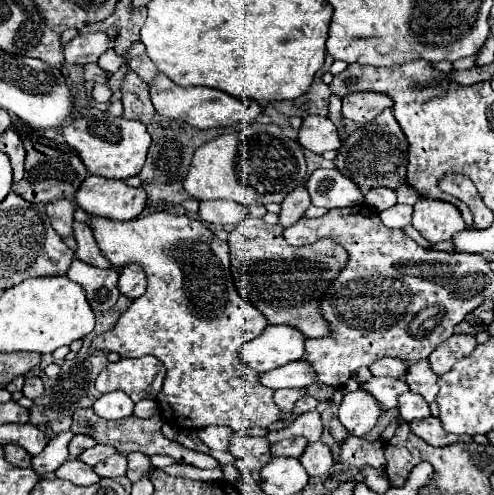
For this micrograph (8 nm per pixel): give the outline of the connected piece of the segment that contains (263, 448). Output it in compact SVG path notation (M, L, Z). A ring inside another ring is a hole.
M236 433L230 447L232 455L236 457L236 467L240 471L260 471L274 455L270 453L270 443L264 437L248 437Z

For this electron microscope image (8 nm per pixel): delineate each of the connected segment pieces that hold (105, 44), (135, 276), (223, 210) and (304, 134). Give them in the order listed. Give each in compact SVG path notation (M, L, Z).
M88 33L76 35L72 41L64 43L64 63L66 65L88 65L96 63L98 57L110 49L112 41L106 33Z
M126 265L120 273L120 281L118 281L118 289L120 293L136 299L146 291L146 277L144 277L144 269L142 265Z
M202 201L200 203L200 217L206 223L226 225L226 223L240 223L246 215L244 207L236 205L234 201Z
M308 115L298 131L298 143L314 153L340 149L340 137L336 125L328 117Z

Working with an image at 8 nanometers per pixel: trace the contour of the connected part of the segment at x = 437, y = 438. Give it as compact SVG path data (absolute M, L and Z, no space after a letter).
M426 417L426 419L420 419L420 421L412 421L410 423L410 429L420 437L424 439L426 443L434 445L434 447L442 447L442 445L450 445L450 443L456 443L456 441L464 441L464 443L470 443L474 441L472 437L464 435L464 437L456 437L454 433L444 433L444 427L440 427L440 419L438 417Z

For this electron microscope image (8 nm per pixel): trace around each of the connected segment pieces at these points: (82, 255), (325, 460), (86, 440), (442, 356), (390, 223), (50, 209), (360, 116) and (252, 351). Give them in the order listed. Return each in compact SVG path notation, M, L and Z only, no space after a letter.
M74 223L74 239L78 241L78 251L76 251L76 257L88 265L94 265L94 267L102 267L102 269L110 269L112 263L100 253L100 247L96 245L96 239L94 239L94 233L90 229L90 225L86 223Z
M322 441L308 443L306 451L300 455L300 461L302 461L302 467L308 471L310 477L328 473L328 469L336 463L334 457L332 457L330 447L326 443L322 443Z
M74 435L74 439L72 439L72 441L70 441L70 445L68 445L70 457L72 457L72 459L76 459L84 449L94 447L94 445L96 445L96 441L94 441L92 437L88 437L88 435Z
M452 335L448 341L438 345L430 353L428 363L430 363L432 371L436 371L436 375L444 375L446 371L452 369L452 365L458 359L468 357L476 345L478 345L476 337L472 337L472 335Z
M396 203L394 207L382 211L382 213L380 213L380 219L382 219L382 223L384 223L386 227L390 227L390 229L402 229L402 227L406 227L406 225L410 223L410 219L412 219L412 207L410 207L410 205L400 205L400 203Z
M70 199L52 201L46 205L46 213L52 221L52 227L60 237L72 237L72 223L74 223L74 205Z
M372 91L348 93L342 99L342 115L358 125L370 123L376 115L380 115L388 107L392 107L392 99L382 93L372 93Z
M268 325L264 333L242 347L242 359L258 373L272 371L304 355L304 335L292 325Z

